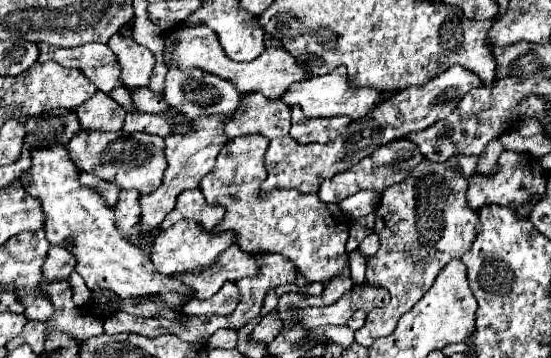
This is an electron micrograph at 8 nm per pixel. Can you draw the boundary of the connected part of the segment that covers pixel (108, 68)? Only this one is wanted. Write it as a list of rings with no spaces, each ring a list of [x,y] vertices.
[[[39,43],[39,51],[39,61],[57,61],[63,67],[81,69],[103,93],[109,93],[115,85],[119,85],[119,63],[107,45],[87,43],[73,49],[63,49]]]

